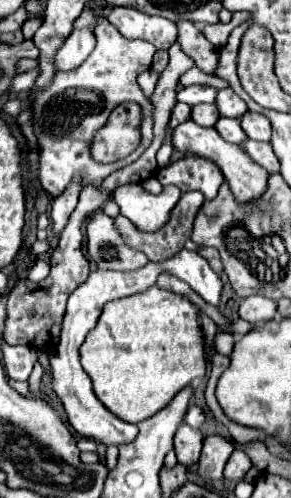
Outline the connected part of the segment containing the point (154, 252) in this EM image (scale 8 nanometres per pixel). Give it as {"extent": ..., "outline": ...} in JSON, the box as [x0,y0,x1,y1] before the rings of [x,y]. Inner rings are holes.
{"extent":[115,191,205,262],"outline":[[[199,191],[185,192],[185,194],[181,196],[179,204],[176,204],[175,212],[171,214],[171,220],[169,220],[167,228],[163,228],[163,232],[143,234],[143,232],[135,230],[135,226],[131,226],[131,222],[129,222],[127,218],[123,218],[123,216],[117,216],[117,218],[115,218],[115,230],[121,234],[121,238],[125,240],[127,246],[143,252],[151,262],[163,262],[163,260],[175,256],[177,252],[181,252],[181,248],[183,248],[185,242],[189,240],[191,230],[193,230],[193,220],[195,220],[195,216],[197,216],[199,208],[203,206],[203,200],[205,200],[205,198],[203,198],[203,194]]]}

